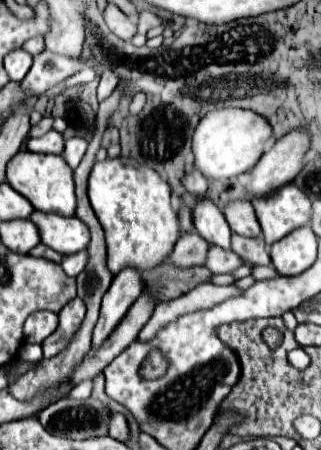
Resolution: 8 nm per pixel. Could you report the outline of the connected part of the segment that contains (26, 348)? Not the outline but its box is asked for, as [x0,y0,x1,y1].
[18,343,42,363]

